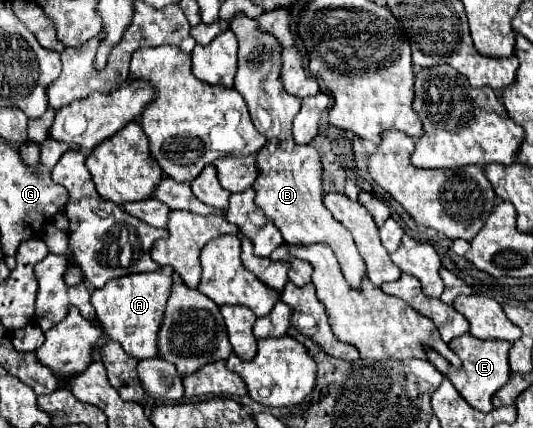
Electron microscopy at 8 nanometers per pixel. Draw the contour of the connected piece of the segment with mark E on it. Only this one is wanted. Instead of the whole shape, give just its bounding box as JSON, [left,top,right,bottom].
[427,334,511,412]

